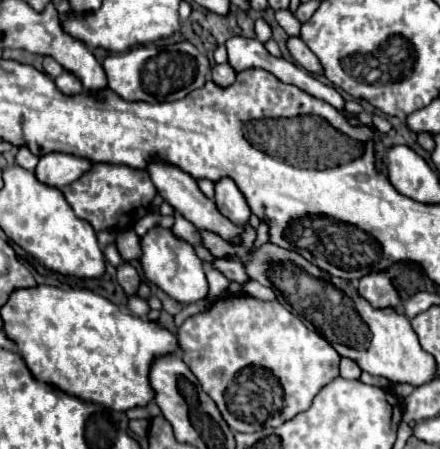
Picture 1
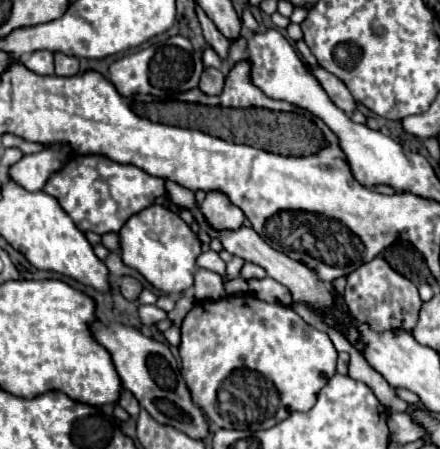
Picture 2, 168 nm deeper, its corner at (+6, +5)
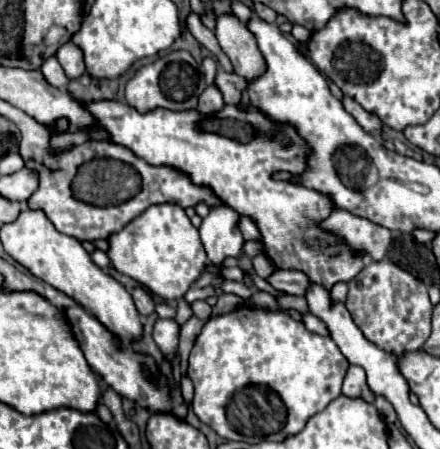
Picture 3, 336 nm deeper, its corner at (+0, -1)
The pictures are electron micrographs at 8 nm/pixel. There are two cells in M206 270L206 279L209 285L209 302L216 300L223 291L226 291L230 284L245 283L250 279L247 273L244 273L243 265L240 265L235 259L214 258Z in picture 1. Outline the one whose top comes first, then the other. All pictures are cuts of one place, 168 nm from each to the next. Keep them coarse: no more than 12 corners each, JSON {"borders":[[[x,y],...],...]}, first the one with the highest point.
{"borders":[[[214,258],[209,265],[231,284],[250,281],[235,259]],[[207,265],[209,302],[216,300],[231,284],[229,279]]]}

